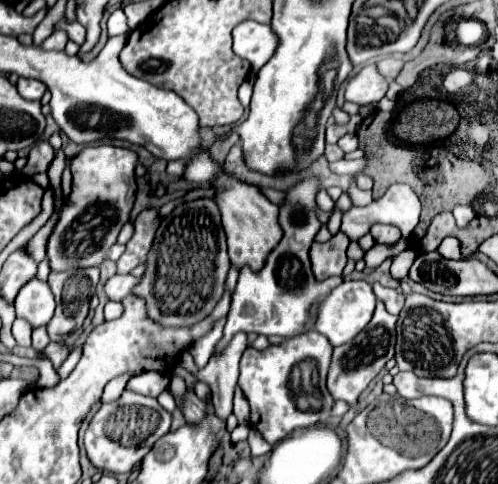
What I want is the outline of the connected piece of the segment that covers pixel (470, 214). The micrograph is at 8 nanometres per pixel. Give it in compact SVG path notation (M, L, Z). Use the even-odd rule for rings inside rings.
M468 205L456 206L452 214L458 227L466 227L466 225L476 216L472 207Z

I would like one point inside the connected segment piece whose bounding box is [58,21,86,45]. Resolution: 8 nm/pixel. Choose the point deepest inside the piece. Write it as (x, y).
(76, 32)

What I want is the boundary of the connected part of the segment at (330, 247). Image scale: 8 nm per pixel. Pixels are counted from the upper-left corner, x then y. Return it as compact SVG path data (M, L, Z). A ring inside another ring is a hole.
M340 231L326 243L312 243L310 249L310 261L312 261L312 273L316 281L324 281L332 275L342 275L342 269L346 267L346 249L350 239Z

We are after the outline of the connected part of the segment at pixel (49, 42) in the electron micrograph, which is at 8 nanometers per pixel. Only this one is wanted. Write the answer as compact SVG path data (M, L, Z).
M54 31L44 43L42 43L42 47L44 49L58 49L58 51L62 51L64 47L66 47L66 33L64 31Z

